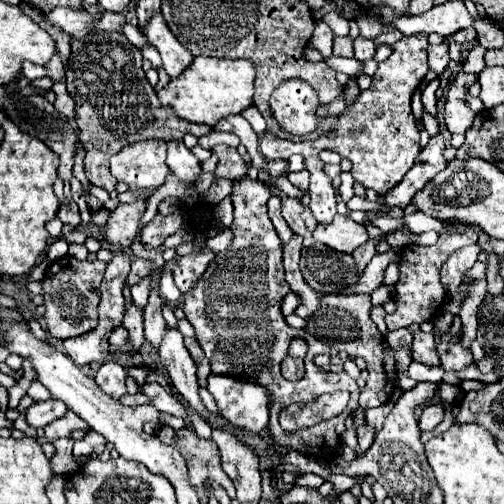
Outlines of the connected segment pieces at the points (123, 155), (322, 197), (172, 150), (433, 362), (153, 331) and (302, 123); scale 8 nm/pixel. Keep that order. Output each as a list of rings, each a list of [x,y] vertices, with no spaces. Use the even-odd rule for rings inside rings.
[[[151,138],[151,140],[143,140],[143,142],[135,142],[125,146],[121,152],[117,152],[111,158],[111,174],[119,180],[125,182],[129,186],[129,190],[157,190],[165,176],[167,176],[167,166],[165,166],[165,142]]]
[[[319,156],[305,158],[305,170],[311,174],[309,194],[311,194],[311,212],[319,222],[329,222],[337,214],[335,192],[331,186],[331,178],[323,170],[323,162]]]
[[[183,140],[167,142],[167,166],[179,180],[191,184],[201,176],[199,160],[191,154],[191,150],[183,144]]]
[[[421,330],[415,332],[413,338],[413,360],[427,364],[427,366],[441,366],[437,350],[435,350],[435,338],[433,334],[425,334]]]
[[[151,290],[149,304],[143,310],[143,318],[145,318],[145,338],[149,340],[149,344],[155,350],[159,350],[163,334],[167,330],[167,322],[165,322],[163,314],[161,314],[161,308],[163,308],[163,298],[159,296],[157,290]]]
[[[303,80],[283,82],[273,91],[269,105],[281,128],[292,135],[308,134],[317,127],[318,95]]]

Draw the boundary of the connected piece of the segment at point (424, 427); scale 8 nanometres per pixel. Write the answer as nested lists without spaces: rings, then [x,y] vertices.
[[[431,404],[423,410],[421,418],[419,418],[419,430],[421,432],[429,432],[433,430],[445,416],[445,406],[443,404]]]

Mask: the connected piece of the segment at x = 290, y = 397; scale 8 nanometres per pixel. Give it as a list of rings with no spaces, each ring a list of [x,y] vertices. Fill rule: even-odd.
[[[251,178],[233,180],[233,192],[231,192],[231,202],[233,202],[233,208],[235,208],[235,220],[233,220],[233,226],[231,226],[231,230],[235,232],[233,244],[225,252],[217,254],[213,264],[209,264],[205,276],[197,282],[197,286],[191,292],[185,294],[183,310],[187,314],[187,320],[195,328],[195,338],[201,344],[201,348],[203,348],[203,352],[205,352],[209,364],[211,364],[211,370],[215,374],[231,374],[231,376],[251,380],[251,382],[257,382],[257,384],[263,384],[265,388],[269,388],[269,392],[271,392],[269,430],[271,430],[271,436],[275,438],[275,442],[307,456],[312,455],[323,460],[330,460],[340,448],[338,447],[340,437],[335,431],[338,419],[325,420],[325,422],[319,422],[311,428],[297,430],[297,432],[285,432],[279,426],[279,412],[283,408],[287,408],[289,404],[295,404],[295,402],[311,402],[317,396],[329,392],[329,382],[325,380],[325,372],[321,372],[313,364],[313,358],[317,354],[329,352],[329,346],[325,346],[323,342],[307,342],[309,350],[307,350],[307,356],[305,356],[305,376],[297,382],[289,382],[287,378],[283,378],[281,362],[287,356],[291,340],[295,340],[295,338],[307,338],[309,340],[309,336],[305,334],[305,330],[289,328],[285,324],[283,314],[281,314],[281,302],[287,296],[289,286],[285,284],[285,270],[281,266],[281,240],[279,240],[279,236],[277,236],[277,232],[275,232],[275,228],[273,228],[273,224],[267,216],[267,200],[269,198],[271,198],[271,192],[261,180],[251,180]]]

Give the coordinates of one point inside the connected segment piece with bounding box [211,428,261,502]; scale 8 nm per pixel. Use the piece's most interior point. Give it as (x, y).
(240, 462)

